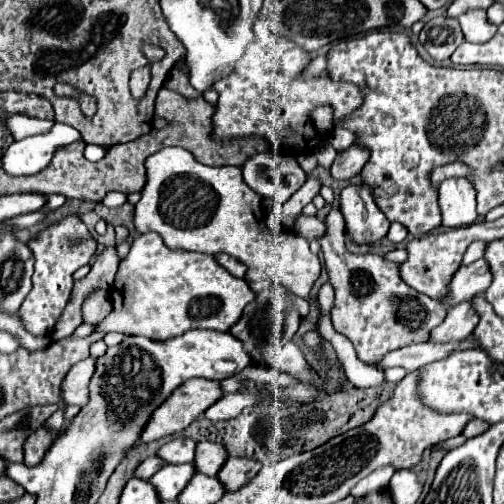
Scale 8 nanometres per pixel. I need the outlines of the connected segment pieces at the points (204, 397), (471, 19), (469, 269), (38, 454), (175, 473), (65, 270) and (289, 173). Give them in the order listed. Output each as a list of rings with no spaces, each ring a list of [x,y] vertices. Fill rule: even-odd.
[[[187,380],[169,396],[169,400],[165,400],[165,404],[153,412],[141,434],[141,442],[151,442],[181,432],[221,396],[223,390],[217,380]]]
[[[471,10],[471,12],[461,14],[459,24],[461,24],[465,40],[469,40],[469,42],[483,44],[489,38],[493,38],[497,32],[497,26],[487,20],[485,10]]]
[[[483,258],[469,266],[461,266],[453,274],[453,280],[449,282],[449,294],[445,294],[445,300],[441,300],[441,304],[445,308],[453,308],[465,300],[471,300],[475,294],[485,292],[489,284],[491,284],[491,272],[489,264]]]
[[[43,426],[39,430],[35,430],[27,440],[25,440],[25,464],[27,466],[35,466],[37,462],[41,462],[45,450],[51,446],[53,442],[53,434],[49,430],[45,430]]]
[[[167,464],[159,472],[155,472],[147,482],[153,484],[159,500],[165,502],[165,500],[175,500],[193,474],[195,474],[193,464],[177,464],[177,466]]]
[[[67,214],[57,224],[47,226],[25,244],[33,252],[35,264],[32,276],[33,286],[23,306],[19,308],[19,316],[21,316],[21,322],[29,328],[29,332],[33,332],[33,336],[51,336],[59,316],[63,314],[69,302],[69,296],[73,290],[73,272],[91,262],[97,242],[93,240],[85,222],[79,216]],[[75,242],[81,242],[81,244],[75,244]]]
[[[261,152],[251,156],[241,166],[243,180],[249,188],[253,188],[263,198],[271,198],[279,204],[287,202],[287,198],[299,190],[299,174],[301,186],[307,180],[305,172],[297,164],[295,158],[285,158],[283,154]]]

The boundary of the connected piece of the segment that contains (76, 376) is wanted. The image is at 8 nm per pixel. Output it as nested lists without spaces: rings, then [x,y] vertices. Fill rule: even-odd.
[[[87,358],[77,362],[61,382],[61,398],[63,404],[77,404],[85,406],[87,404],[87,384],[95,372],[95,358]]]

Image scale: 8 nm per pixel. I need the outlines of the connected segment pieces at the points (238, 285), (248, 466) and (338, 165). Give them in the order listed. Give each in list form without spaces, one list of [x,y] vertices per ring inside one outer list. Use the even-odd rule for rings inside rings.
[[[155,232],[141,234],[133,242],[127,258],[123,258],[119,264],[119,270],[117,270],[117,276],[109,294],[111,294],[113,308],[107,314],[107,318],[95,326],[95,332],[115,330],[121,334],[147,336],[151,340],[169,340],[169,338],[185,334],[191,328],[229,332],[229,328],[241,318],[243,308],[255,300],[255,292],[247,286],[247,282],[229,274],[215,260],[215,256],[165,248],[165,242]]]
[[[227,458],[221,472],[217,474],[217,478],[221,478],[221,484],[227,492],[235,492],[241,486],[245,486],[259,472],[259,468],[261,468],[261,464],[257,460]]]
[[[349,146],[347,150],[339,152],[333,166],[331,166],[331,176],[333,180],[349,180],[361,172],[369,158],[369,152],[359,146]]]

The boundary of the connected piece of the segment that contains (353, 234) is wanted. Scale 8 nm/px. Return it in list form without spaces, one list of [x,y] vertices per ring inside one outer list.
[[[367,186],[343,188],[339,194],[339,210],[345,218],[345,232],[357,244],[373,244],[387,236],[389,220],[375,204]]]

